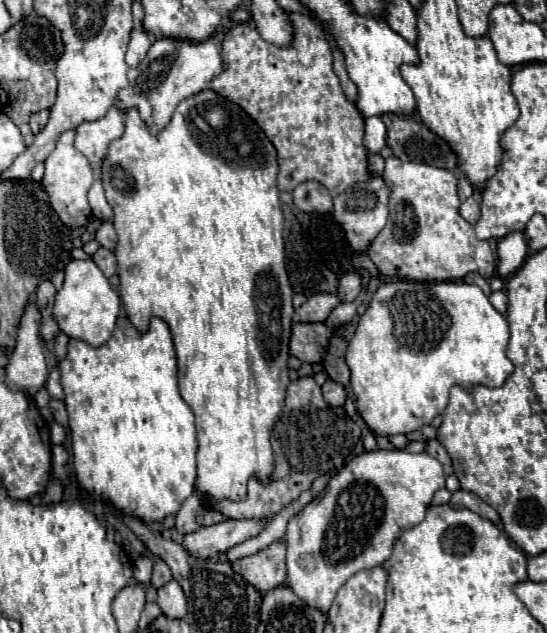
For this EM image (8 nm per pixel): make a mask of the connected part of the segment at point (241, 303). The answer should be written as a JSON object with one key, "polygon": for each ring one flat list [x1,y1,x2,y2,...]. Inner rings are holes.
{"polygon":[[204,90,192,98,186,98,174,112,174,122,170,122,160,134,152,136,144,122,140,120,138,110,130,110,126,114,126,130,120,140,114,140,110,144,110,150,106,154,106,160,102,164,100,178,104,182,108,204,114,210,114,230,118,234,118,246,116,246,116,260,118,260,118,276,120,276,120,298,126,308,128,320,138,328,138,332,148,330,148,322,152,316,162,318,172,332,176,358,178,358,178,386,180,394,186,400,186,404,192,408,196,416,196,432,198,432,198,452,196,452,196,464,198,464,198,476,196,476,196,494,206,496,214,502,218,500,244,500,246,498,246,484,250,478,258,478,260,484,270,482,270,474,274,472,274,452,270,446,270,432,274,428,274,422,278,420,286,386,290,382,288,378,288,342,290,342,290,328,292,328,292,286,288,280,286,264,284,264,284,240,282,240,282,208,278,198,278,186,276,186,276,174,278,174,278,160,276,160,276,148,266,138,266,134,260,130,260,126,234,102,218,96,212,90],[200,102,210,102,210,134,218,134,218,138,224,140,240,140,240,152,250,152,248,160,242,160,240,164,230,164,218,156,208,154,202,150,202,146,192,138,192,132,186,122,186,114,190,108,194,108]]}

